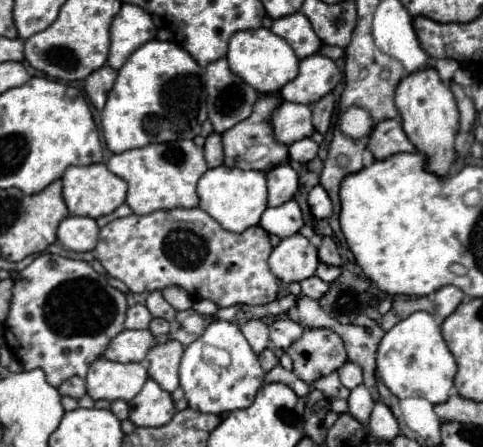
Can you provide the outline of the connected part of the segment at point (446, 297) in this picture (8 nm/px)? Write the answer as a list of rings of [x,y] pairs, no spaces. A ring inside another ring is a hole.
[[[446,285],[442,289],[436,291],[436,297],[434,297],[434,305],[436,305],[436,313],[440,317],[448,317],[450,313],[456,311],[456,307],[464,301],[464,293],[454,287],[454,285]]]

